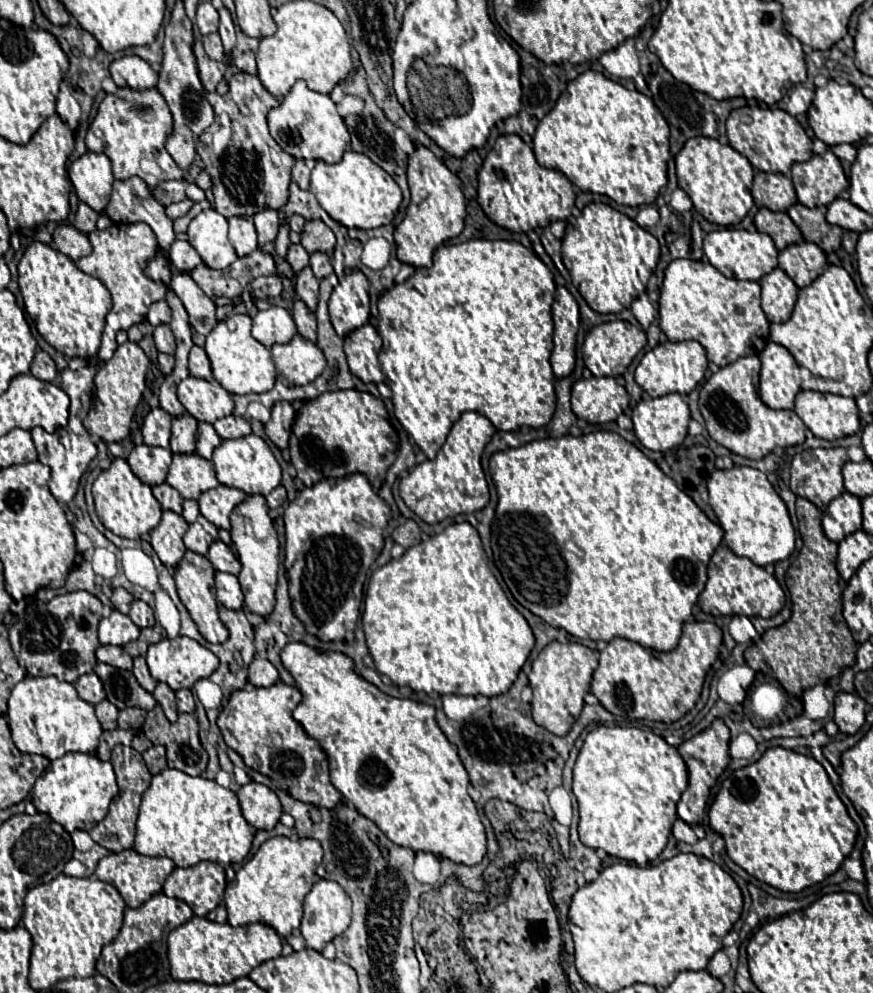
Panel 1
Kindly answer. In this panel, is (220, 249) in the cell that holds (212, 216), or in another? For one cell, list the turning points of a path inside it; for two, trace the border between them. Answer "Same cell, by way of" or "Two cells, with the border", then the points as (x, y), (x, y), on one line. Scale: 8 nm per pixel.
Same cell, by way of (216, 248)

